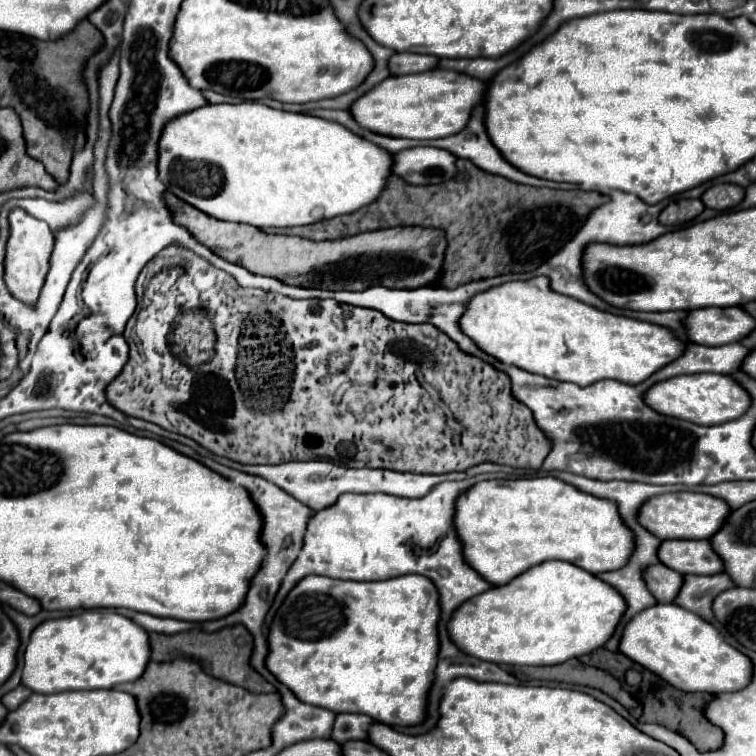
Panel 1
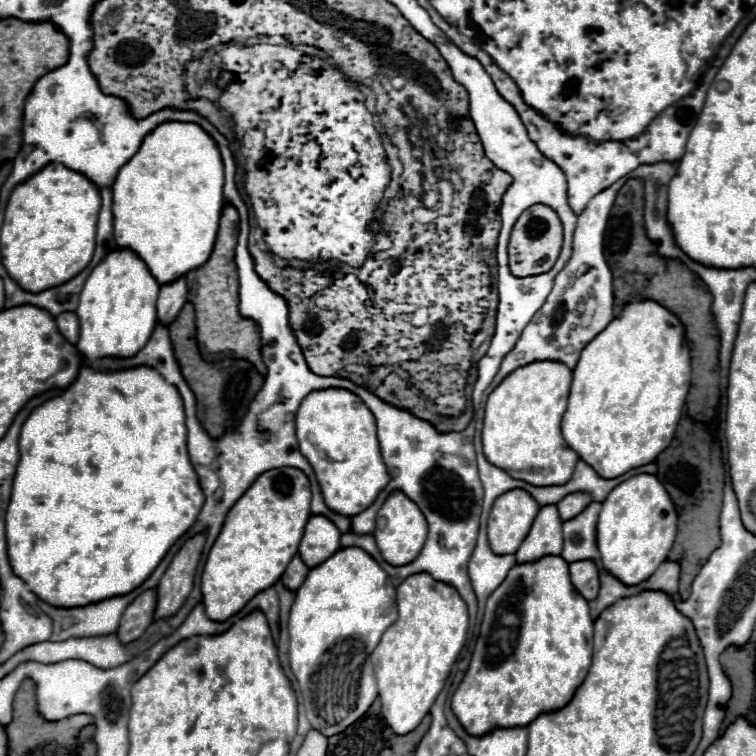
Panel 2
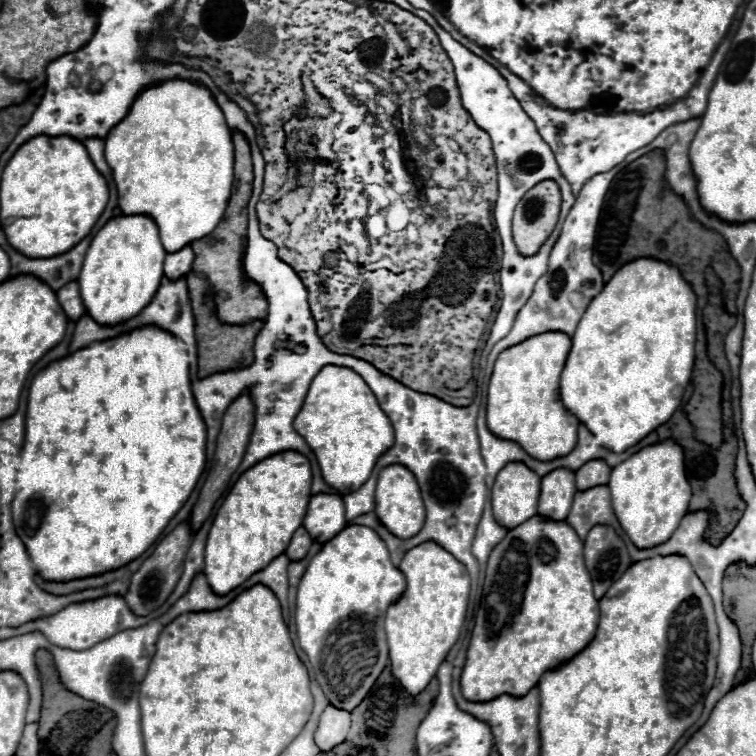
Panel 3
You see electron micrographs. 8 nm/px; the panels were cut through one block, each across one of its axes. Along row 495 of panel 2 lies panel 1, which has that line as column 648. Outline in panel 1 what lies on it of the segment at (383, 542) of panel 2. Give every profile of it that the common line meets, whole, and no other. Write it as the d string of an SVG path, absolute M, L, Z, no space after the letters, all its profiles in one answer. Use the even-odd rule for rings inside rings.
M690 374L690 376L674 376L670 380L654 384L644 400L654 408L656 412L664 412L666 416L678 416L680 420L696 422L702 426L714 426L722 424L726 420L736 420L742 416L750 404L752 398L746 392L744 386L740 386L732 376L728 374Z

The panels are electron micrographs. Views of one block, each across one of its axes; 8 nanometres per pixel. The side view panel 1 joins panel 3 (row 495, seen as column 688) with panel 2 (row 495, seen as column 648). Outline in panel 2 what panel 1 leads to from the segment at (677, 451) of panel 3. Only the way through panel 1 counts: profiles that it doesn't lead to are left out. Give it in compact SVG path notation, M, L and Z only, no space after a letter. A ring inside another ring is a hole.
M636 474L618 484L602 502L598 524L598 548L602 566L624 584L638 584L666 560L678 532L678 512L654 474Z

